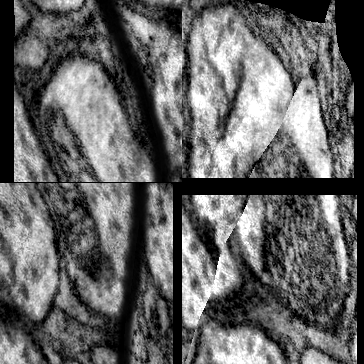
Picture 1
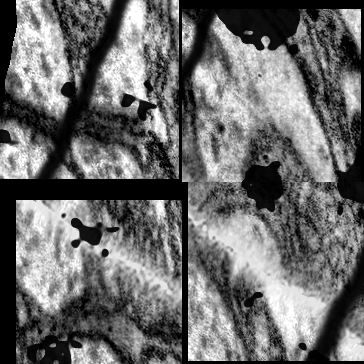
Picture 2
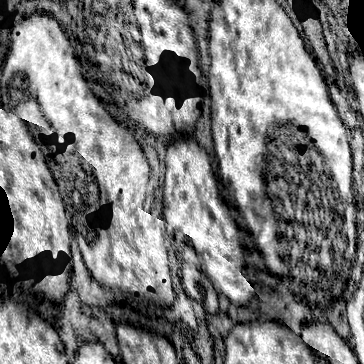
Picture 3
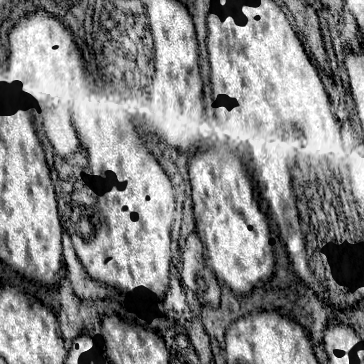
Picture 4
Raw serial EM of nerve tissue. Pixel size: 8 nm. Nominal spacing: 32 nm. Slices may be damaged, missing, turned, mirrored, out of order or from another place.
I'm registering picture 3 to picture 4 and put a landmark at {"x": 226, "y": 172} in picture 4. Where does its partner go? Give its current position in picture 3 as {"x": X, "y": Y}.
{"x": 196, "y": 162}

